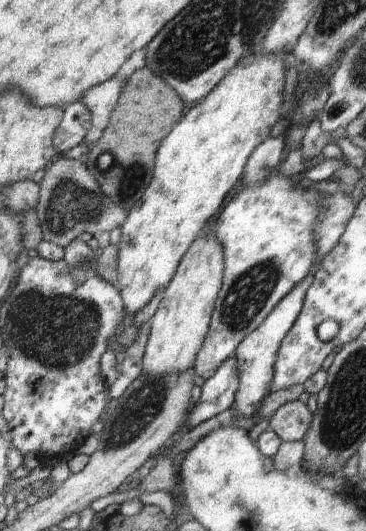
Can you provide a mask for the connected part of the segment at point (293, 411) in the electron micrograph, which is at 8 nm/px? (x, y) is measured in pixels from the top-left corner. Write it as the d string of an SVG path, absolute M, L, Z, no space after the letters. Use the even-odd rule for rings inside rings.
M298 399L282 405L269 421L267 430L274 431L282 442L297 442L304 439L312 421L312 413Z

